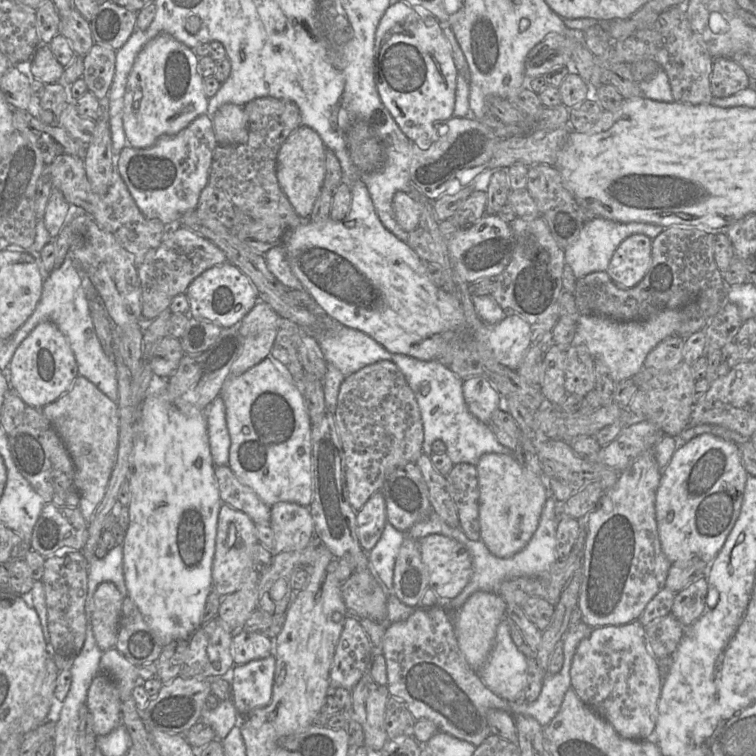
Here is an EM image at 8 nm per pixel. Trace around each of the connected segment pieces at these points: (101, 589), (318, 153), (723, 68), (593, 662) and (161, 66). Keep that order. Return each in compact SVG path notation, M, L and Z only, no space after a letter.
M102 582L94 593L93 603L93 634L98 647L104 652L116 646L123 597L114 583Z
M300 125L282 144L276 161L278 183L292 208L302 220L312 213L325 177L325 145L319 134L309 126Z
M718 57L713 61L710 84L713 97L725 98L750 87L752 80L734 60Z
M638 619L623 625L595 627L575 650L570 678L578 698L609 722L621 737L653 738L662 670L649 649L645 628Z
M166 33L159 34L145 44L134 60L125 87L122 120L127 145L138 149L148 148L159 138L180 132L206 113L208 98L204 94L204 79L198 71L198 60L193 49Z

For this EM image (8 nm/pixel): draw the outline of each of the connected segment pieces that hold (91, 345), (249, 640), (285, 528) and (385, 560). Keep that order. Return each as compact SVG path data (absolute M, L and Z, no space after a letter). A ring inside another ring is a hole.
M70 251L66 254L61 266L54 268L45 278L42 286L41 297L33 311L24 324L12 334L9 343L15 341L18 334L23 333L27 337L31 330L39 323L49 321L65 336L78 367L78 375L92 382L101 392L112 401L118 400L117 369L113 358L108 357L96 335L88 301L82 288L80 274L82 269L73 259Z
M240 629L233 634L232 651L235 664L246 664L274 654L274 640L257 632Z
M278 502L270 510L274 532L274 553L301 551L315 538L314 523L308 507L292 502Z
M387 522L380 539L368 552L370 566L386 588L387 599L388 592L394 592L393 574L395 562L405 538L406 533L397 530Z

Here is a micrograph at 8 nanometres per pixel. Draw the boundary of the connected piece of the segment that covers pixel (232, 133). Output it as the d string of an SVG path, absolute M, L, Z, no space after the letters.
M227 103L212 117L217 145L236 145L246 142L248 135L244 107Z

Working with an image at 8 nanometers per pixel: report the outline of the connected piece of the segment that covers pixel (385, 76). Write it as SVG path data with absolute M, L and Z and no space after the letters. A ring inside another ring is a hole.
M402 1L390 5L375 34L375 84L400 130L422 149L438 136L436 128L454 116L457 76L450 43L437 19L420 16Z

